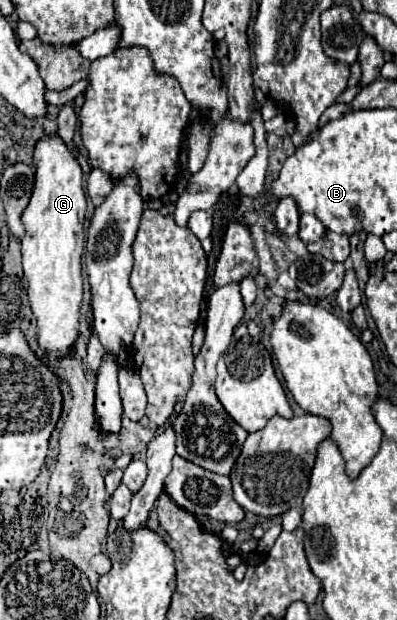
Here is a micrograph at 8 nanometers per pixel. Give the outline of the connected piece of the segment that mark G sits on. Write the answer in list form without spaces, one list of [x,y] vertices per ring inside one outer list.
[[[45,134],[37,140],[33,150],[35,186],[29,204],[23,212],[25,236],[21,240],[23,272],[29,282],[27,296],[31,310],[37,316],[39,344],[49,356],[61,358],[77,338],[79,304],[83,296],[81,254],[85,246],[83,218],[87,198],[83,192],[83,170],[77,154],[59,134]]]

